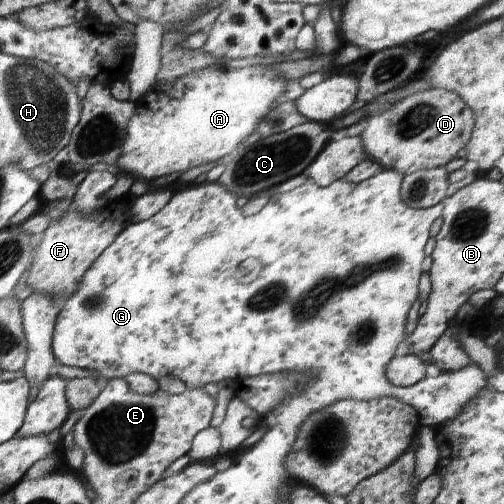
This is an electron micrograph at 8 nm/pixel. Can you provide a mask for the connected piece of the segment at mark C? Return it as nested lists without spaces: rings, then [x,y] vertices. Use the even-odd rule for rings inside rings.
[[[314,120],[260,139],[236,153],[217,182],[229,189],[230,194],[246,198],[252,198],[266,189],[275,189],[281,182],[304,172],[314,162],[324,145],[331,140],[333,130],[331,125]]]

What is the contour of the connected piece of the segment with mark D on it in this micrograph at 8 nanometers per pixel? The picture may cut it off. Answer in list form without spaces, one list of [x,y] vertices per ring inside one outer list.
[[[428,89],[388,104],[380,114],[368,119],[360,138],[367,157],[405,176],[420,169],[445,167],[469,142],[476,126],[473,109],[456,92]]]

